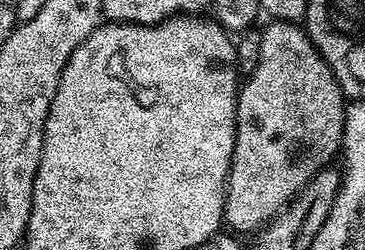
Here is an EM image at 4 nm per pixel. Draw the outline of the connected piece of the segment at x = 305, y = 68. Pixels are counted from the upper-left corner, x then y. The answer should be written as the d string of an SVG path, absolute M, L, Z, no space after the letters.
M275 20L268 28L262 29L261 38L261 58L253 70L253 74L242 81L239 90L239 101L237 102L237 114L235 115L235 145L233 146L233 158L231 159L231 169L227 175L227 197L223 207L223 218L228 229L236 233L254 233L263 227L267 221L272 220L280 210L286 208L294 200L296 194L305 187L306 184L316 176L323 168L332 163L331 155L340 151L343 143L343 113L345 111L345 97L343 89L340 88L337 78L331 73L330 66L324 62L323 56L315 49L315 44L311 37L298 23L289 20Z

